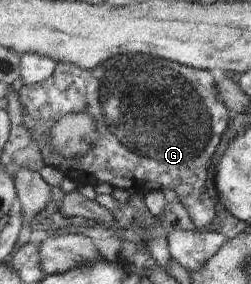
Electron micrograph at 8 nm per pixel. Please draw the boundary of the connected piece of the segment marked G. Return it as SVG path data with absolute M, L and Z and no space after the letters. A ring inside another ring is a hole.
M139 53L117 55L112 59L104 61L103 64L96 66L94 69L87 70L71 63L57 63L54 73L44 81L33 83L30 85L23 85L18 91L19 102L21 104L23 116L22 124L26 126L26 129L30 132L30 138L36 142L36 147L42 154L43 162L45 166L52 166L61 172L65 177L69 177L74 180L79 186L95 186L97 182L107 182L113 188L125 188L125 190L131 190L135 193L143 195L146 192L151 191L163 191L165 189L176 190L179 202L185 207L188 212L192 223L199 229L203 230L207 228L211 221L215 218L215 210L213 210L213 200L209 198L209 194L205 192L205 180L207 180L207 169L211 162L211 156L215 154L215 150L221 142L221 136L223 132L227 130L227 127L231 124L231 112L223 104L220 99L219 93L216 92L216 82L213 76L208 70L198 69L195 67L188 67L167 59L159 57L142 55ZM89 113L97 125L98 143L80 159L63 158L54 154L51 147L48 145L48 132L52 124L55 124L62 116L68 114L83 114Z

